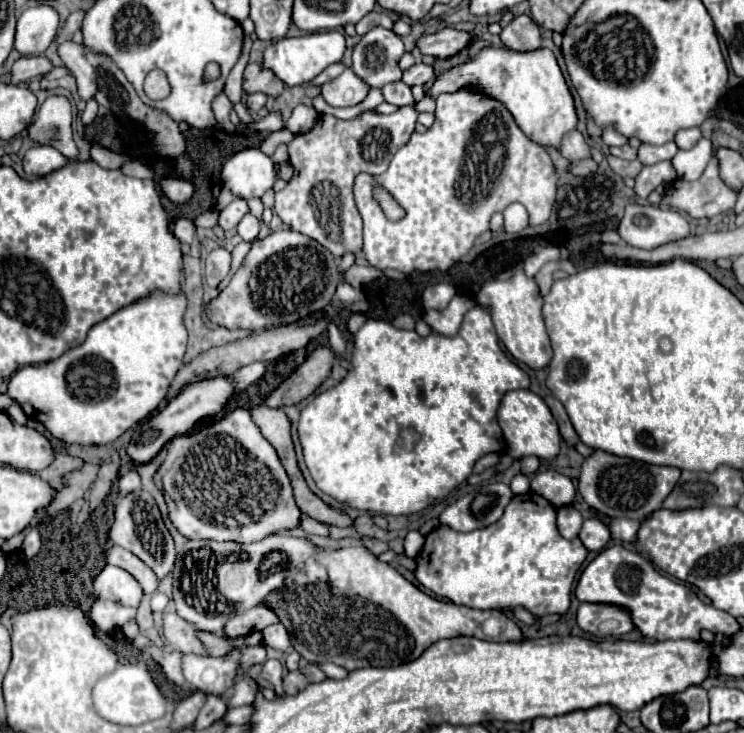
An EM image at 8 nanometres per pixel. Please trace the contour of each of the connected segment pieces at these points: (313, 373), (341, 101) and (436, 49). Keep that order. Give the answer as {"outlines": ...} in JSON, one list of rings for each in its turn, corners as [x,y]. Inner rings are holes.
{"outlines":[[[[318,346],[288,378],[282,380],[282,384],[276,390],[272,390],[266,396],[264,404],[270,408],[298,404],[300,400],[310,396],[320,386],[320,382],[324,382],[330,376],[332,364],[332,350],[326,346]]],[[[346,68],[340,76],[336,76],[334,80],[326,82],[320,86],[320,94],[326,100],[326,104],[330,106],[354,106],[358,102],[362,102],[368,94],[368,86],[364,86],[364,82],[360,82],[360,78],[356,78],[356,74],[352,74],[352,68]]],[[[450,26],[434,34],[424,34],[416,40],[420,54],[428,54],[434,58],[448,58],[456,54],[458,50],[462,50],[466,44],[470,44],[470,34],[450,28]]]]}

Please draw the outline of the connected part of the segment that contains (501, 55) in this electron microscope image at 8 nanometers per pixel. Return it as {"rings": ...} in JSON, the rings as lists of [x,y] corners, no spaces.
{"rings":[[[486,46],[472,60],[468,60],[464,64],[458,64],[458,66],[450,68],[450,70],[444,70],[444,72],[436,74],[436,78],[430,84],[430,88],[428,88],[426,94],[432,100],[436,100],[440,94],[458,92],[460,88],[468,88],[472,92],[482,92],[482,94],[486,94],[486,96],[490,96],[494,100],[498,100],[498,96],[502,96],[502,104],[512,114],[512,118],[516,120],[518,128],[528,138],[532,138],[536,144],[540,144],[540,146],[558,146],[560,144],[560,138],[566,132],[574,130],[576,128],[576,122],[578,122],[572,94],[570,94],[570,90],[566,86],[566,80],[562,76],[562,70],[560,70],[560,66],[558,66],[552,50],[548,50],[548,48],[536,48],[536,50],[530,50],[530,52],[516,52],[516,50],[510,50],[506,46],[502,46],[502,48]]]}

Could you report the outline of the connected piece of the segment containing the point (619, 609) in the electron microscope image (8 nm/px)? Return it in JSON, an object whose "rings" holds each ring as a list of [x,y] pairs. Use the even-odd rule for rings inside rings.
{"rings":[[[584,602],[578,608],[578,626],[594,636],[622,636],[634,630],[630,612],[624,606]]]}

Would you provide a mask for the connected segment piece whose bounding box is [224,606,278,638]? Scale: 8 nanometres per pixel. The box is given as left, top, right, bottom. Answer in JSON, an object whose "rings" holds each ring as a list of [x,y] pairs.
{"rings":[[[258,606],[258,608],[248,610],[246,614],[230,618],[228,624],[224,626],[224,632],[226,632],[226,636],[236,638],[236,636],[244,636],[244,634],[250,634],[256,630],[260,632],[266,626],[276,624],[276,622],[278,622],[278,618],[276,618],[276,614],[272,614],[272,610],[268,610],[266,606]]]}

